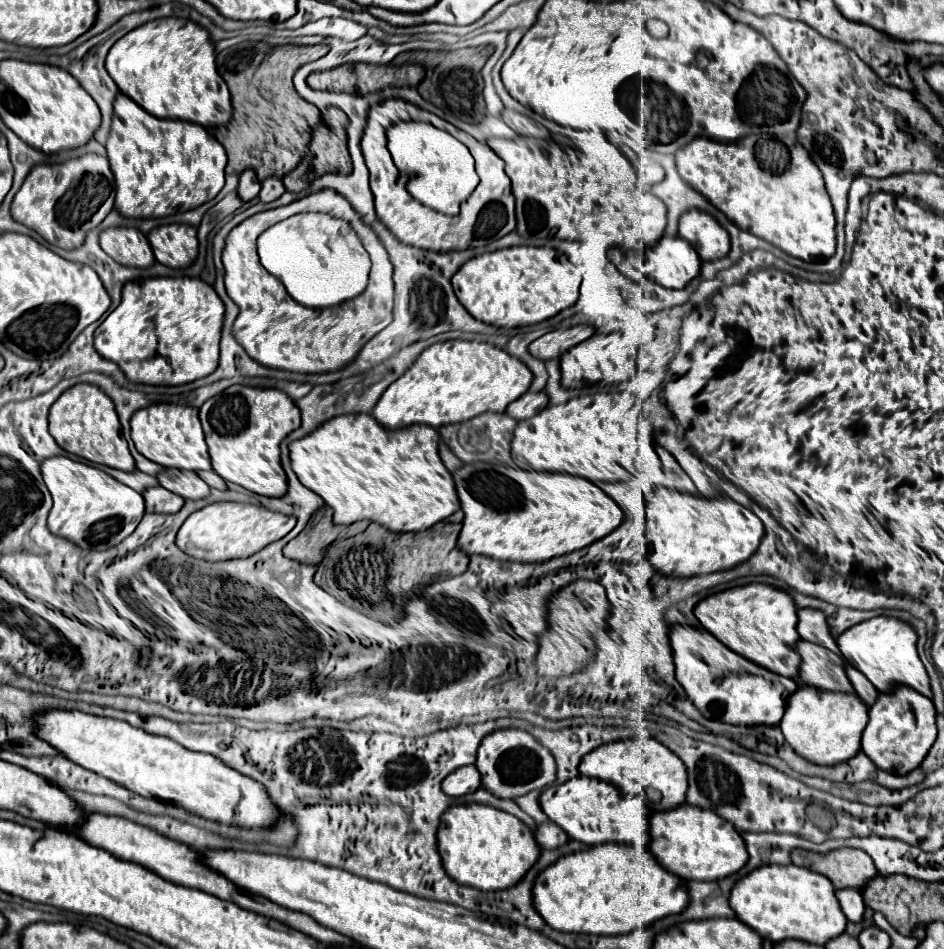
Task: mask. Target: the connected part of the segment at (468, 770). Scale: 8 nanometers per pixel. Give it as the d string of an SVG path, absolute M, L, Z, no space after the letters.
M474 765L460 767L452 771L444 781L442 781L442 791L450 797L462 797L466 793L474 793L482 785L480 773Z

